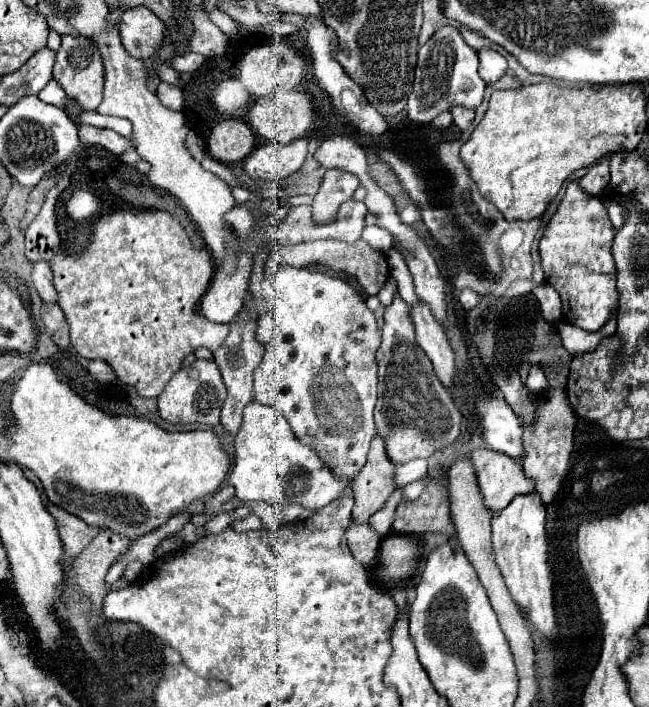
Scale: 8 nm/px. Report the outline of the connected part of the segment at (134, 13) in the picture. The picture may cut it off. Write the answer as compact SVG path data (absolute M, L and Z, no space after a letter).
M133 7L125 9L119 33L123 47L137 59L147 59L155 47L163 41L165 23L147 7Z

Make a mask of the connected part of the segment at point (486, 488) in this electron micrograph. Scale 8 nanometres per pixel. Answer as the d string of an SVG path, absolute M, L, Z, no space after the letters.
M479 447L473 449L469 457L475 465L485 505L491 511L507 507L509 499L519 493L531 493L535 487L535 483L531 483L531 479L523 473L521 463L517 463L509 455Z

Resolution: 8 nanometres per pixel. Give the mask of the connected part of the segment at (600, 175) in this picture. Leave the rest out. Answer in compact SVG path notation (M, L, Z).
M603 157L599 163L595 163L579 183L589 195L601 195L609 183L609 159Z

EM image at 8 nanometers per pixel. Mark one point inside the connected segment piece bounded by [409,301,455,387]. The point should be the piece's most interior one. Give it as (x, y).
(429, 334)

